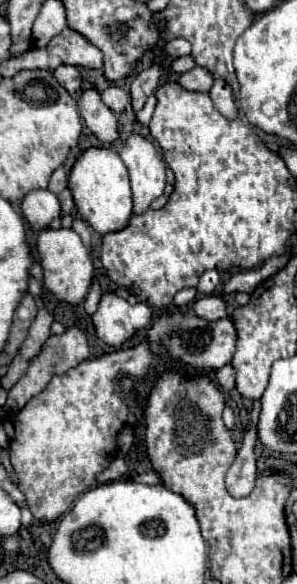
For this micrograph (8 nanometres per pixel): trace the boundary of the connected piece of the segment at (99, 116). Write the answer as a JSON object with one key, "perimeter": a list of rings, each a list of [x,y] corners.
{"perimeter":[[[85,90],[79,100],[81,116],[85,118],[87,128],[103,142],[111,144],[117,140],[117,116],[111,108],[107,108],[97,90]]]}

